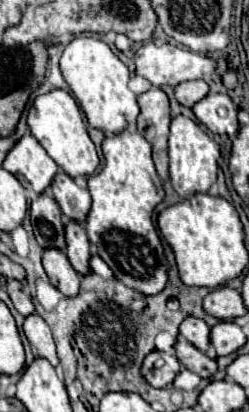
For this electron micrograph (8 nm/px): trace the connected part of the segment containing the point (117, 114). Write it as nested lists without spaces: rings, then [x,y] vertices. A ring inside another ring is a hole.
[[[86,35],[76,37],[64,49],[60,57],[60,69],[90,127],[100,129],[106,135],[118,135],[136,127],[140,107],[136,103],[136,95],[128,89],[128,67],[112,53],[104,41]]]

